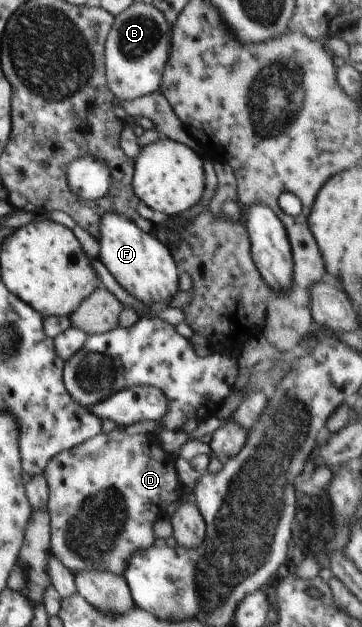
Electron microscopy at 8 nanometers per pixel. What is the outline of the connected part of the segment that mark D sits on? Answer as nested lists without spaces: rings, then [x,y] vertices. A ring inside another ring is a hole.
[[[117,428],[108,434],[97,434],[50,458],[43,474],[49,488],[50,552],[74,576],[84,570],[108,570],[123,576],[134,552],[157,543],[152,530],[156,520],[183,495],[183,486],[176,472],[176,456],[162,448],[158,437],[141,433],[130,435]]]

